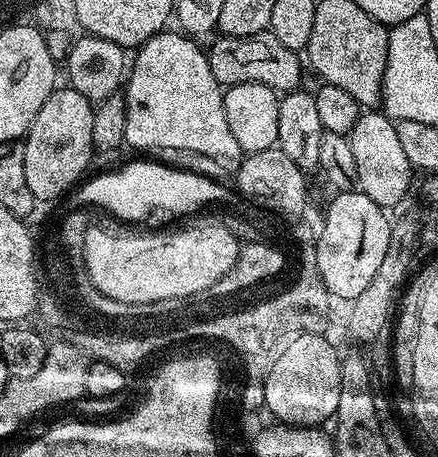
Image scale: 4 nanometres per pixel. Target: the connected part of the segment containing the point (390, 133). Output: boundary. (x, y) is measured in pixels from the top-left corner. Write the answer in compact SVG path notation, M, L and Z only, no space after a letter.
M366 109L359 114L356 125L352 125L348 136L352 145L352 154L356 160L357 190L364 192L376 205L393 209L410 191L412 168L404 149L400 146L400 137L394 128L395 120L378 109Z

